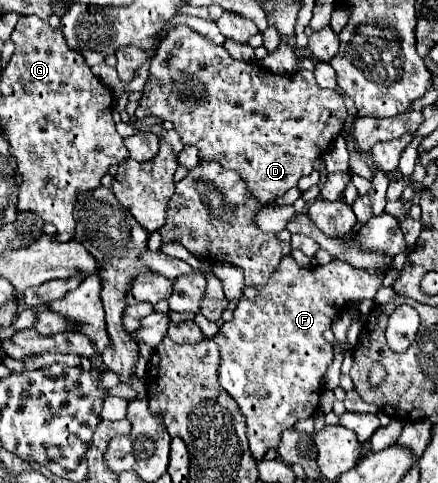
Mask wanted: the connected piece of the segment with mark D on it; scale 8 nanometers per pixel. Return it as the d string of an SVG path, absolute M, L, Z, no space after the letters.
M177 24L165 34L153 54L149 78L135 116L159 116L171 122L183 144L191 144L199 150L201 162L219 162L223 168L239 172L249 188L249 196L261 204L271 204L277 196L297 186L301 176L313 172L313 160L323 156L331 140L339 136L347 120L347 108L337 92L317 88L313 72L309 70L299 70L289 76L271 74L259 64L231 58L223 46L215 46L189 26Z

